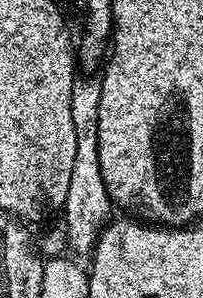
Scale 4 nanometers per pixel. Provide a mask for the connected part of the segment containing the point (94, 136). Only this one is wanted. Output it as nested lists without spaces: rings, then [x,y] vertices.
[[[81,77],[73,89],[73,127],[77,134],[77,154],[73,163],[72,178],[69,179],[68,194],[61,213],[67,221],[69,246],[72,250],[94,250],[103,226],[110,220],[113,202],[108,195],[107,184],[101,178],[99,159],[99,132],[97,119],[100,118],[100,85],[93,77]]]

